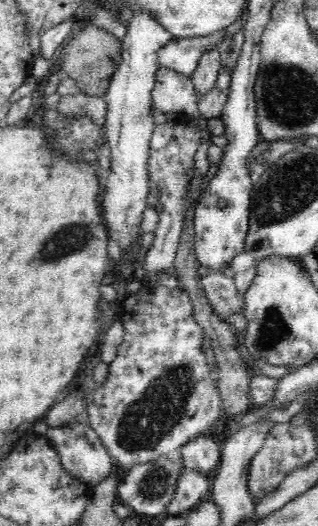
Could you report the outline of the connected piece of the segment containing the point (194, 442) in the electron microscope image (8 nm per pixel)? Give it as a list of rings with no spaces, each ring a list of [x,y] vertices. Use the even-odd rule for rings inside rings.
[[[197,434],[179,450],[185,468],[211,474],[221,464],[221,446],[209,434]]]

